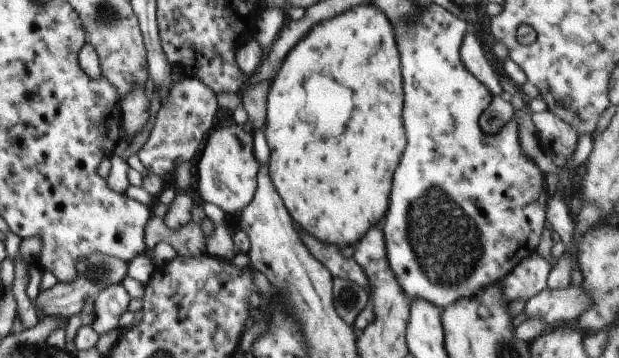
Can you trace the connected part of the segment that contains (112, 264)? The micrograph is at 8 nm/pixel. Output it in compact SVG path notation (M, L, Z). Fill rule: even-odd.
M95 254L76 264L78 278L74 282L58 282L51 289L45 289L39 293L37 306L46 316L63 316L70 318L82 312L85 300L91 298L94 300L106 287L115 284L121 284L127 275L129 265L120 259L108 256L107 254Z

